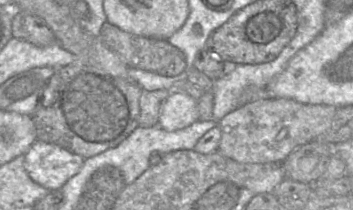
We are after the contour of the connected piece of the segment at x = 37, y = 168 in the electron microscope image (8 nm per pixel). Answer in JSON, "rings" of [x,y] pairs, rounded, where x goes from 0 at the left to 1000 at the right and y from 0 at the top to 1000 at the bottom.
{"rings":[[[102,667],[68,733],[68,790],[93,862],[136,905],[173,900],[232,800],[238,757],[159,686]]]}

